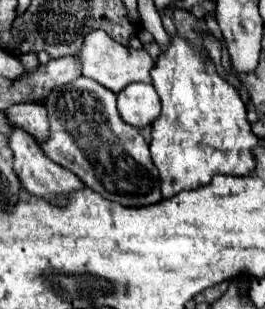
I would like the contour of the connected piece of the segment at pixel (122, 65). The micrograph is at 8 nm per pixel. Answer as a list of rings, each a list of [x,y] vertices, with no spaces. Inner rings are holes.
[[[94,30],[86,36],[86,42],[80,50],[80,60],[84,66],[82,76],[88,76],[88,78],[100,82],[102,86],[106,86],[112,92],[120,92],[126,84],[132,84],[132,82],[152,82],[150,70],[156,64],[144,48],[134,50],[134,48],[122,46],[122,44],[114,42],[104,30]]]

